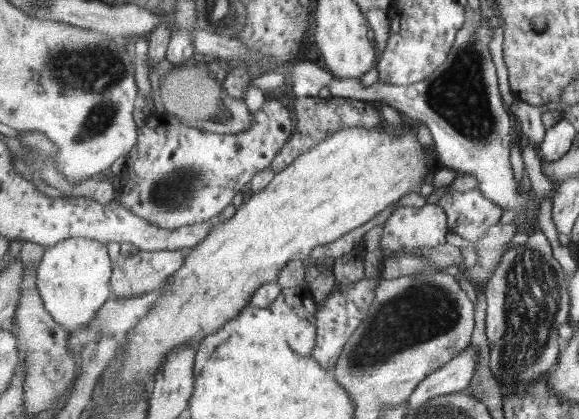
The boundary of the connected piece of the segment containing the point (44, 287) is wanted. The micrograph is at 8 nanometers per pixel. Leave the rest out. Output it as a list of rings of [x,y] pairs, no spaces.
[[[88,237],[69,238],[46,247],[39,264],[37,286],[46,310],[56,322],[73,333],[95,320],[112,296],[112,263],[106,243]]]

